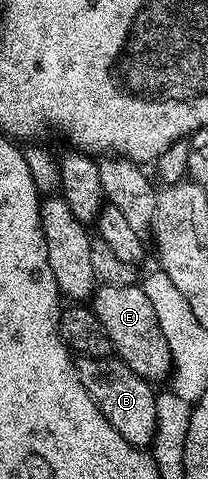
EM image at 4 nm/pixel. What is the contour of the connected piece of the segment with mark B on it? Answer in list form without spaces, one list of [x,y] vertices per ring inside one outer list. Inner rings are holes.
[[[80,357],[75,362],[76,374],[86,387],[90,399],[100,408],[102,415],[126,439],[137,447],[148,447],[156,434],[156,393],[149,382],[144,381],[119,359],[106,357]]]

